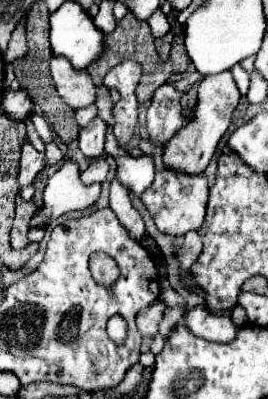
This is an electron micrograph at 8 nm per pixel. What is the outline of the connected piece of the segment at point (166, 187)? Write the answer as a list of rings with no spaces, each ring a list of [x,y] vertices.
[[[161,168],[155,172],[153,184],[141,194],[141,202],[151,214],[155,226],[173,236],[185,236],[189,230],[199,230],[205,218],[205,206],[209,198],[207,176],[201,174],[183,174],[171,168]]]

